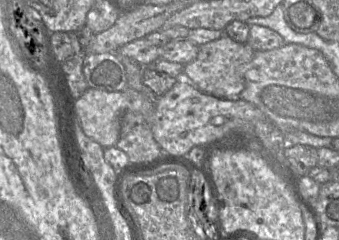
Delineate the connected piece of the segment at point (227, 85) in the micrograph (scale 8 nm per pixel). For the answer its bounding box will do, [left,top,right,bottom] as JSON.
[183,35,255,101]

